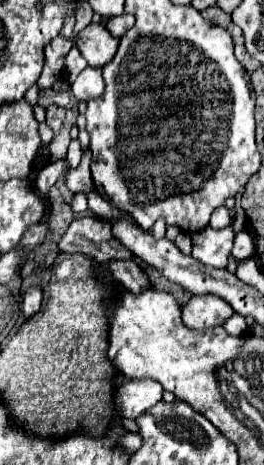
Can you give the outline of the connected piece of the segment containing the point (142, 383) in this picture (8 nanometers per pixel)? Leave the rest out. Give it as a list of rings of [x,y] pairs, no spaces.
[[[132,379],[114,389],[116,413],[128,419],[142,415],[162,399],[162,385],[154,379]]]

